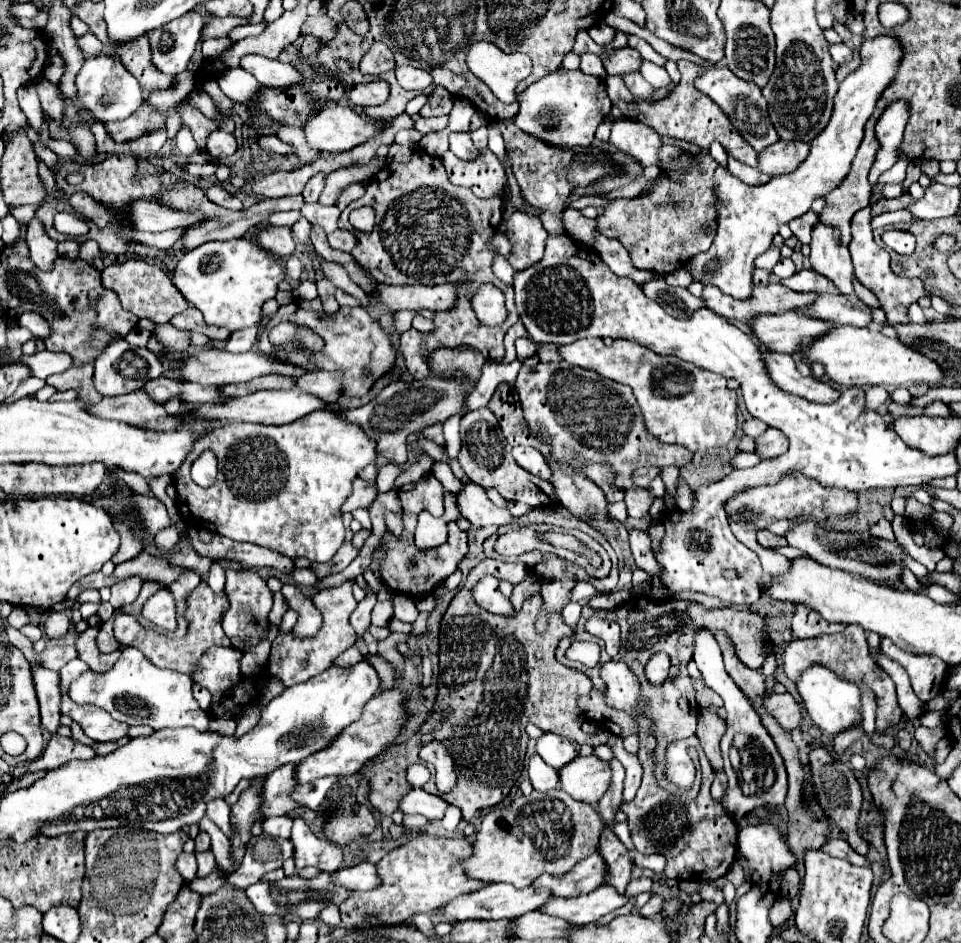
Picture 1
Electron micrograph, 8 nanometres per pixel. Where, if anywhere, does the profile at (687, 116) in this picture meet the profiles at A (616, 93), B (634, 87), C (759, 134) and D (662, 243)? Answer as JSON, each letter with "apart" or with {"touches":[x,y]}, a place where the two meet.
{"A":{"touches":[625,102]},"B":{"touches":[646,101]},"C":{"touches":[723,112]},"D":{"touches":[700,149]}}

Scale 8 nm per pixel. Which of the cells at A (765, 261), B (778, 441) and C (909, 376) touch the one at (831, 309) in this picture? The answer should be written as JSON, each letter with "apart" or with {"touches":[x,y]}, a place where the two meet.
{"A":"apart","B":"apart","C":{"touches":[854,326]}}

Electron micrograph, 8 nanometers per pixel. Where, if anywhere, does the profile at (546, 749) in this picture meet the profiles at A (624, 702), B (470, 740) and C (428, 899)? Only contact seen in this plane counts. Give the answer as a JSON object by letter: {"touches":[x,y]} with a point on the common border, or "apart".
{"A":"apart","B":{"touches":[563,736]},"C":"apart"}

